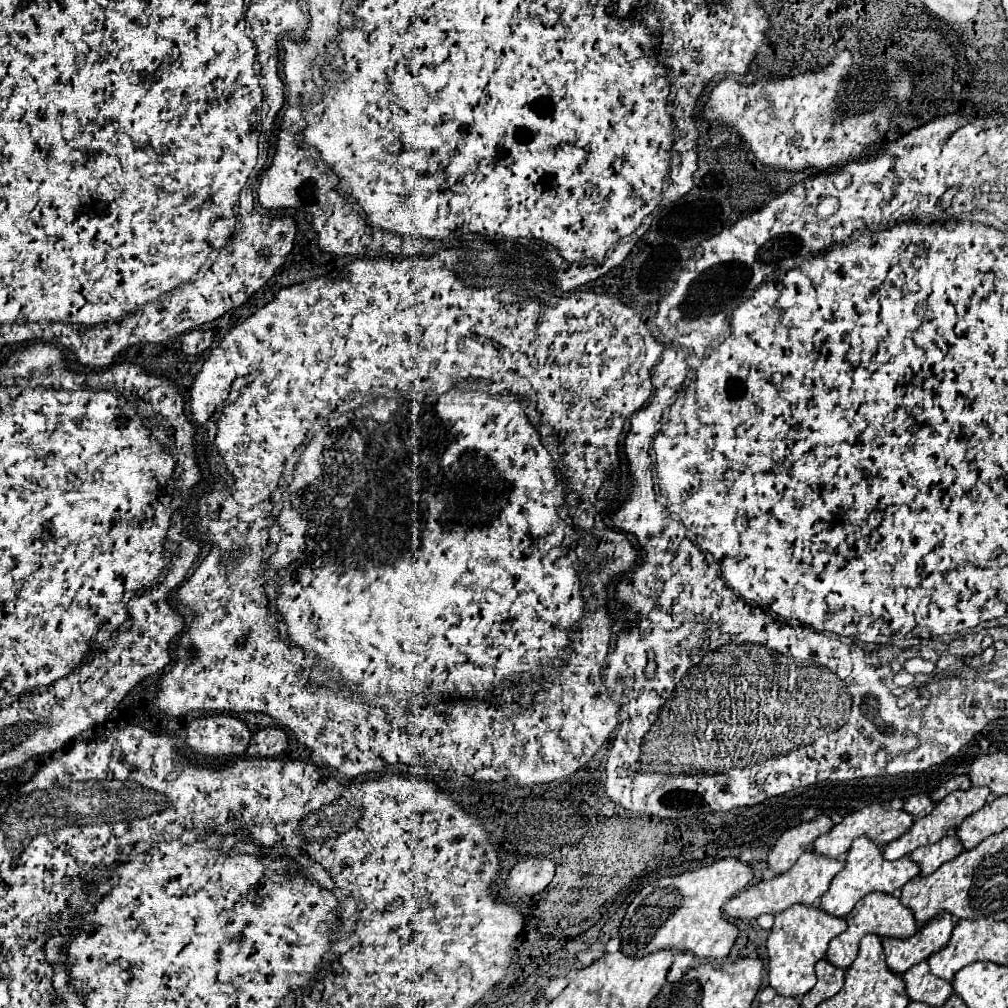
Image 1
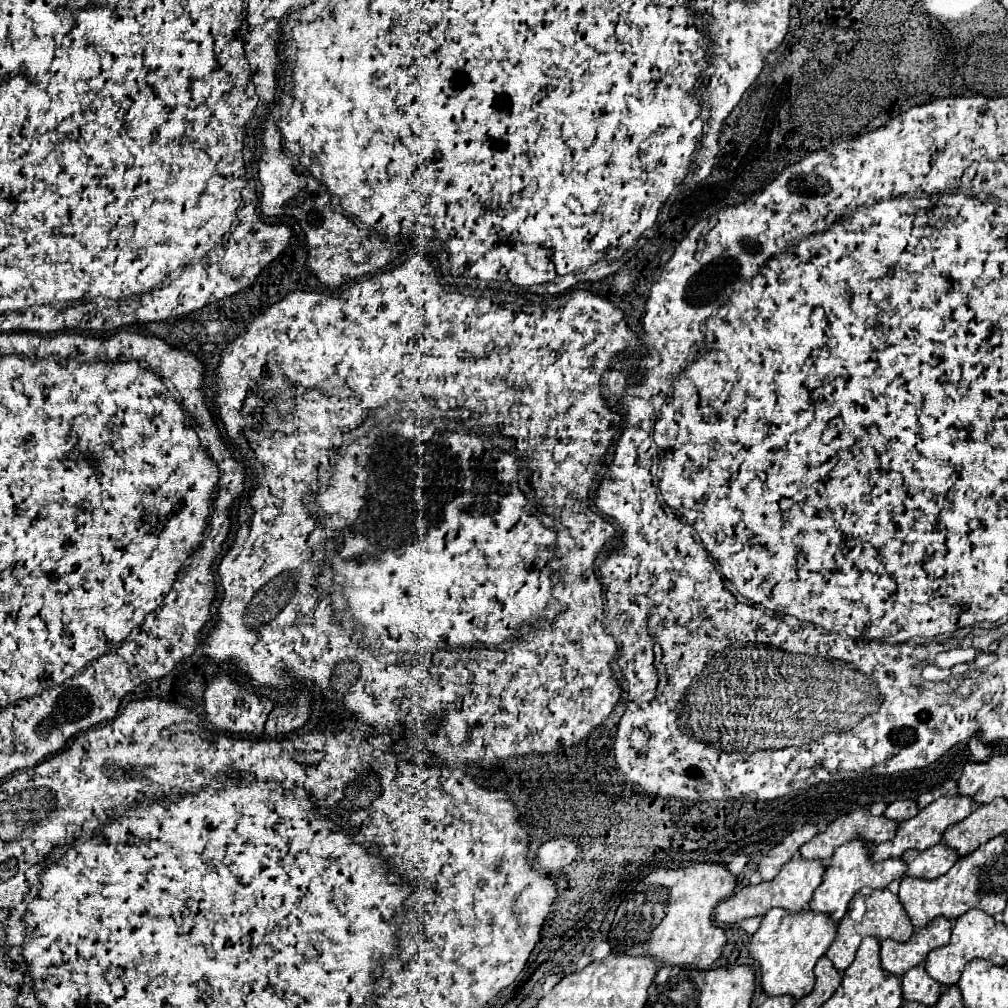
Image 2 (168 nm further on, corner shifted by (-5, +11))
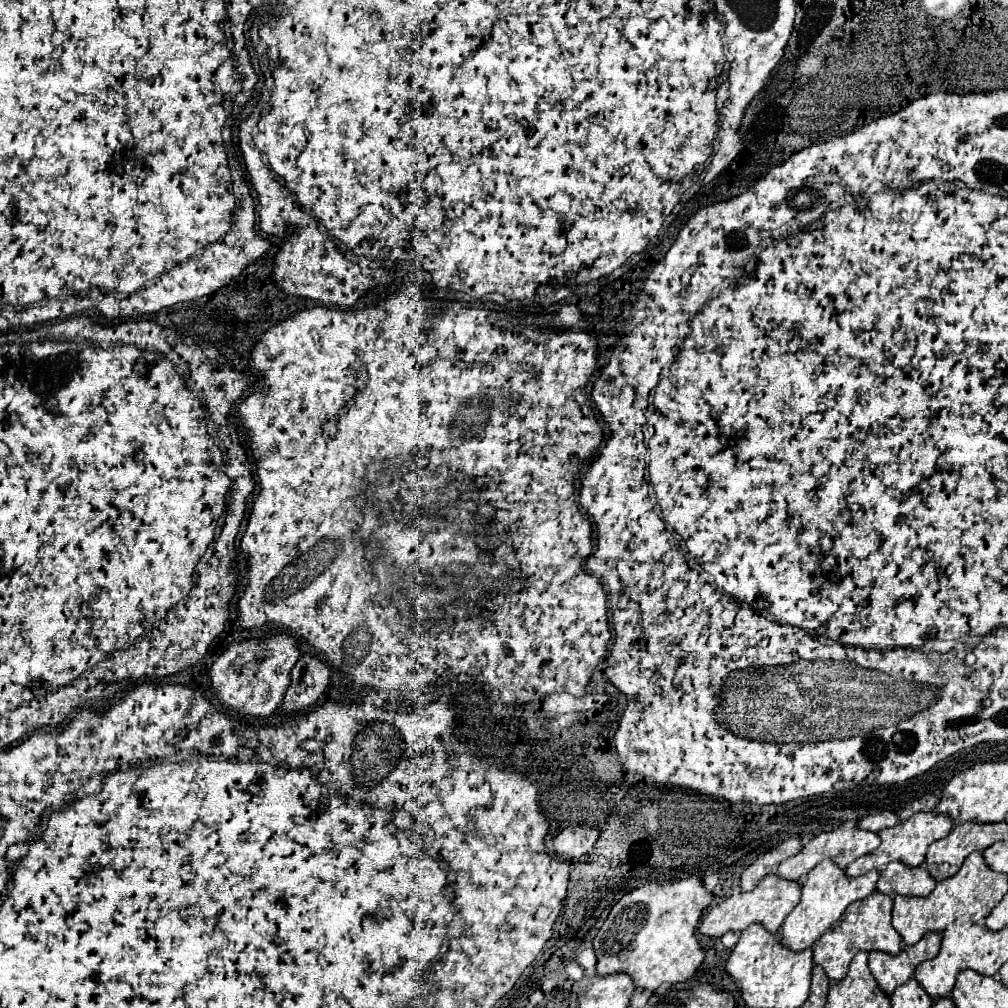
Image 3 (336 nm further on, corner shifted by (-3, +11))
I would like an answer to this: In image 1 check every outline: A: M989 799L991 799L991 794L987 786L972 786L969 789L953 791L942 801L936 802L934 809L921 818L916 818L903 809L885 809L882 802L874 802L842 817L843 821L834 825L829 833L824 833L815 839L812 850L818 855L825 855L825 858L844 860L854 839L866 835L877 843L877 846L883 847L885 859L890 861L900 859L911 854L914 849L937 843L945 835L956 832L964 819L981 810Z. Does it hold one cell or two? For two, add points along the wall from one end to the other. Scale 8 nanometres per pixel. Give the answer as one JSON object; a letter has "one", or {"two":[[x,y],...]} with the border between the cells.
{"A":{"two":[[916,818],[911,828],[883,847]]}}

